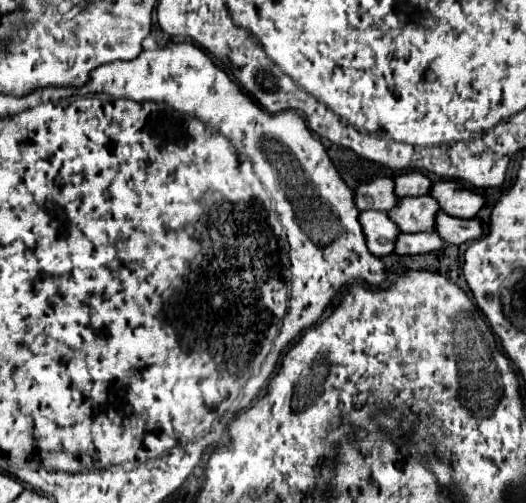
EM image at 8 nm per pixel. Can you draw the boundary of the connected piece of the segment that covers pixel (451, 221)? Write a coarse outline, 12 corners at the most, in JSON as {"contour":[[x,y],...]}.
{"contour":[[440,210],[436,234],[446,244],[482,236],[478,218],[454,218]]}

